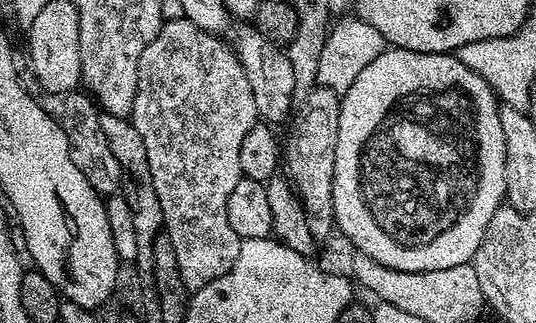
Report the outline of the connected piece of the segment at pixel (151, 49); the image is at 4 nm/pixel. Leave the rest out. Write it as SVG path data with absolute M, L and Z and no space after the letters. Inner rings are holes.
M167 19L158 36L140 54L136 98L130 116L136 130L140 130L140 138L144 138L148 170L152 170L156 198L160 198L164 234L172 238L184 286L193 290L216 282L220 274L228 274L232 262L236 262L236 254L240 254L242 240L228 223L228 197L236 182L244 178L240 170L240 146L260 117L248 74L244 74L244 66L240 66L240 58L229 43L223 37L200 30L190 20L177 19Z

